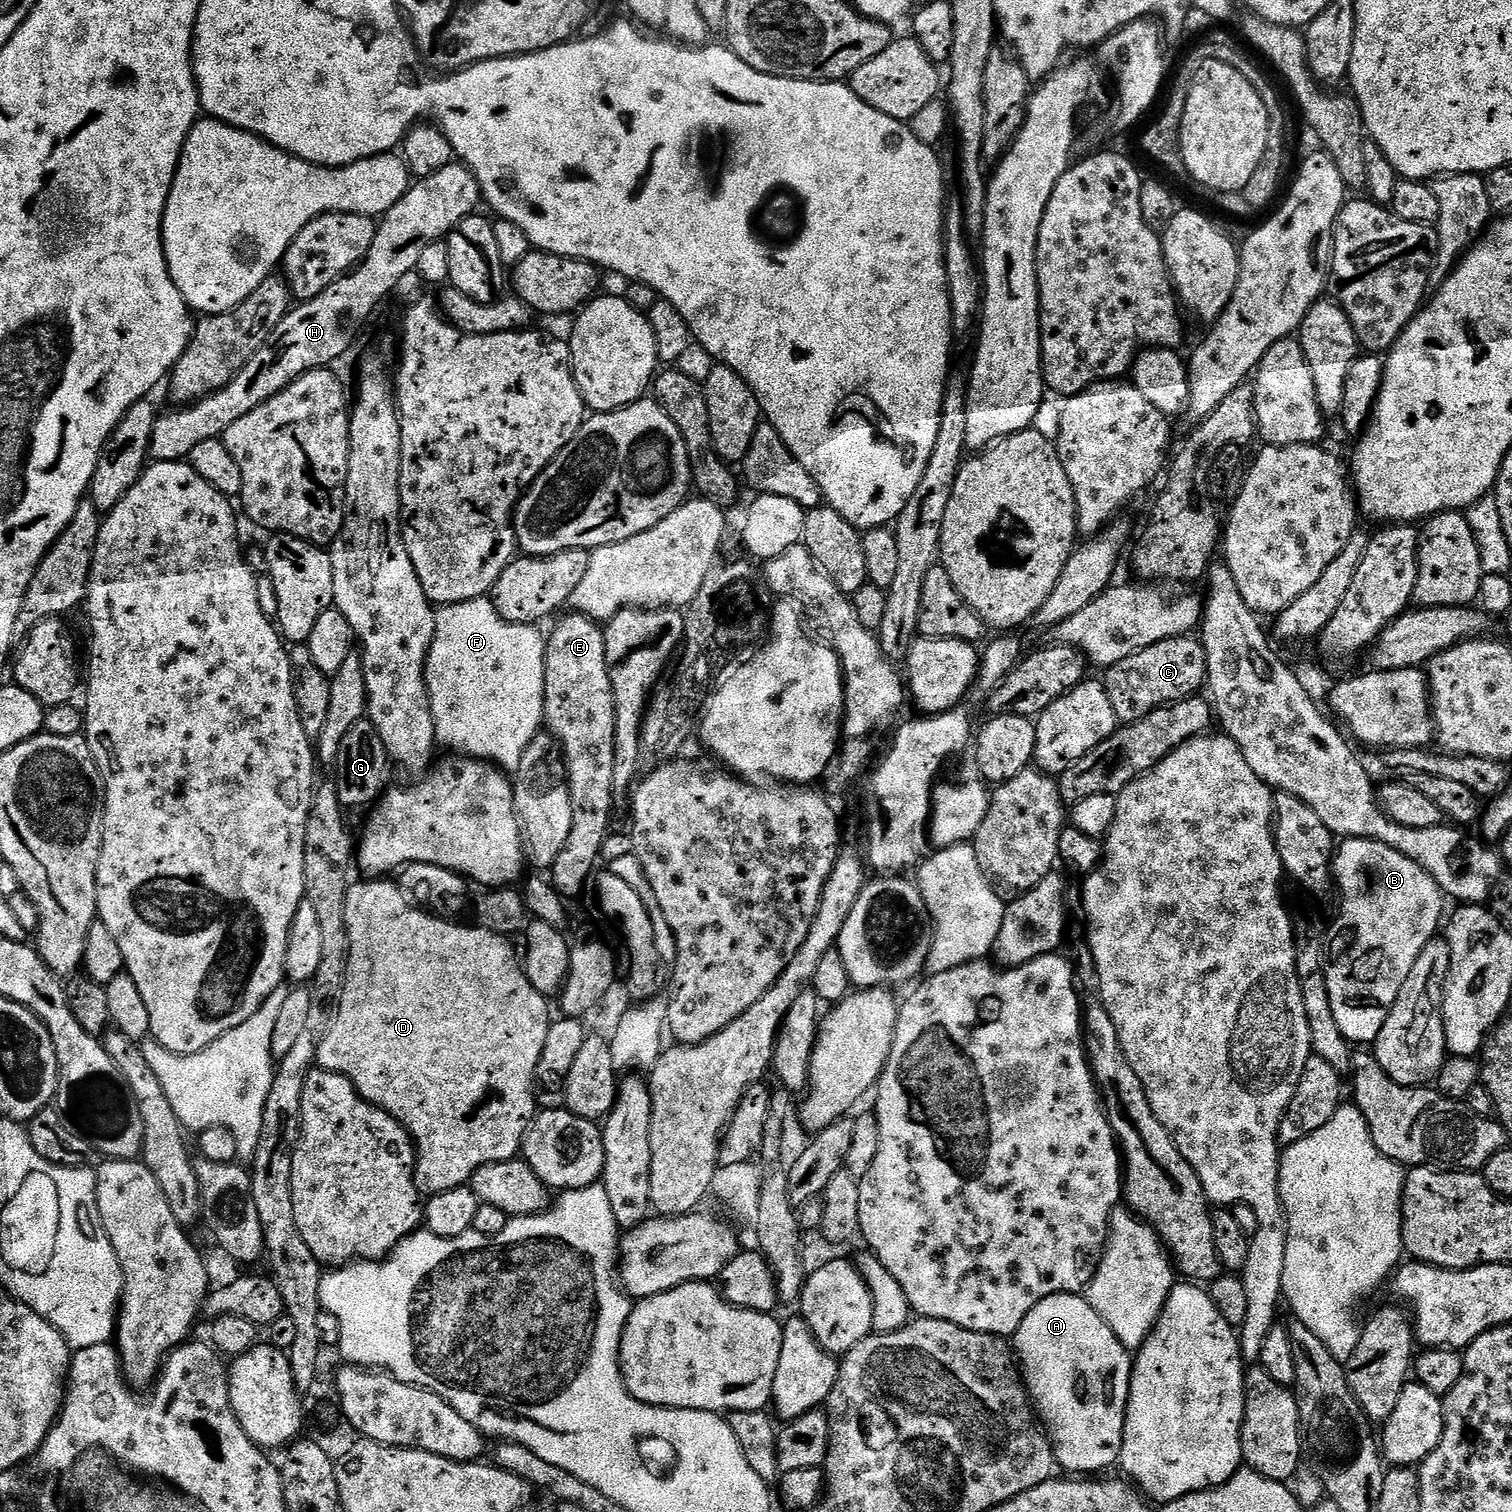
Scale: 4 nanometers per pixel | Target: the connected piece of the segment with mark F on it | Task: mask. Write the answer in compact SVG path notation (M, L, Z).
M491 599L467 600L436 608L434 642L424 664L424 681L436 727L436 739L453 753L483 760L501 770L516 770L536 731L544 724L545 633L531 624L506 622Z

